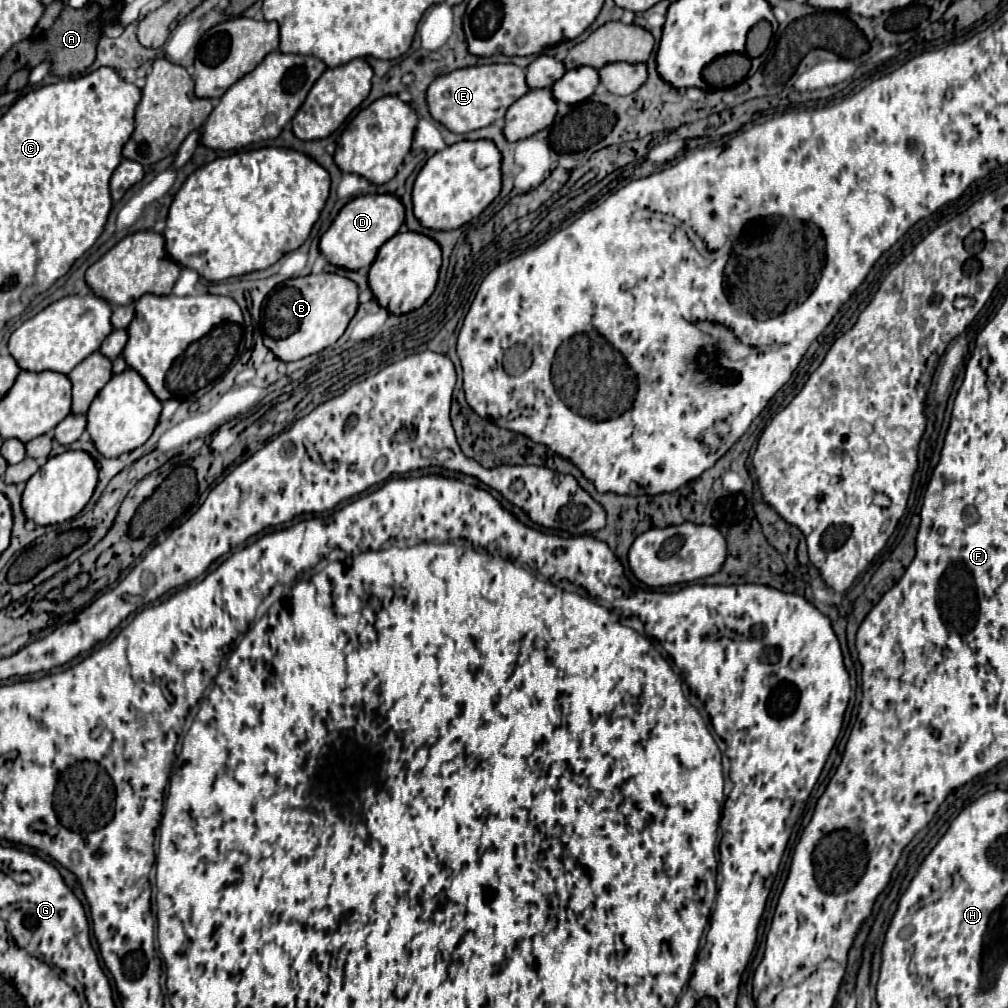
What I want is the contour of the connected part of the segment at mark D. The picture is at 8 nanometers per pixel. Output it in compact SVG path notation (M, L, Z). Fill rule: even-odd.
M392 193L358 195L342 207L334 223L330 225L330 229L322 235L320 251L330 263L344 267L344 269L358 271L362 267L370 267L380 247L398 233L398 229L404 223L404 217L406 217L404 203Z

